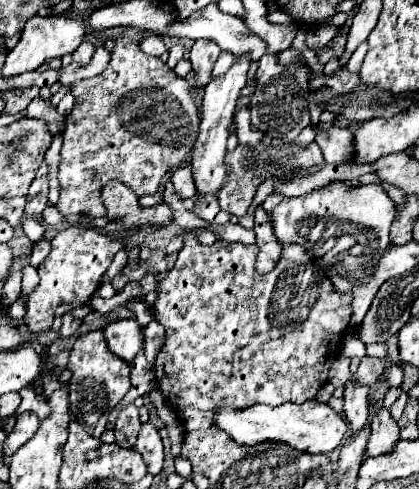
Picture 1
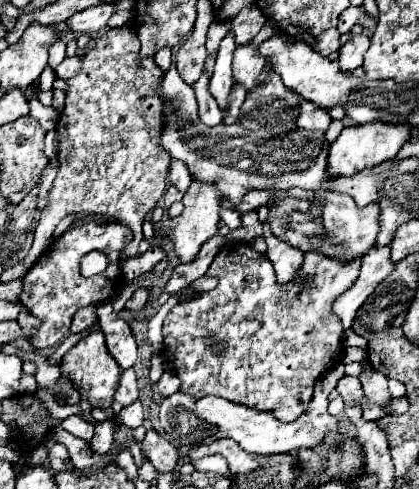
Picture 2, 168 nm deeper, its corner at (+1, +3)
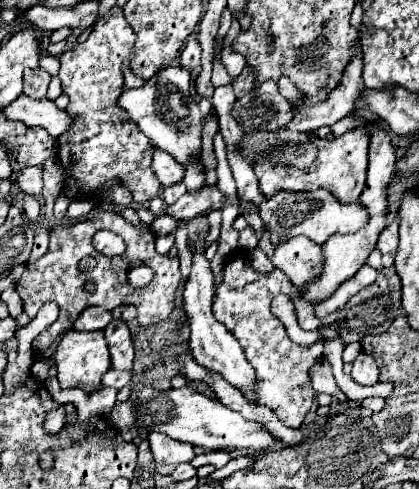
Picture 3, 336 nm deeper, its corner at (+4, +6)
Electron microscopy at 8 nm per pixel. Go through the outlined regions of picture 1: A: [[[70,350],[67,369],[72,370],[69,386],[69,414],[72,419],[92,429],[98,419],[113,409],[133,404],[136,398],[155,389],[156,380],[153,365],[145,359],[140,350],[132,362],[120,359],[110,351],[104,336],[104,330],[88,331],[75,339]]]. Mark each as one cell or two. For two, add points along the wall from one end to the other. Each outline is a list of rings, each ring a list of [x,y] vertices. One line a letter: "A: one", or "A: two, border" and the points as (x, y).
A: two, border (129, 362), (130, 385), (116, 404), (117, 407)

